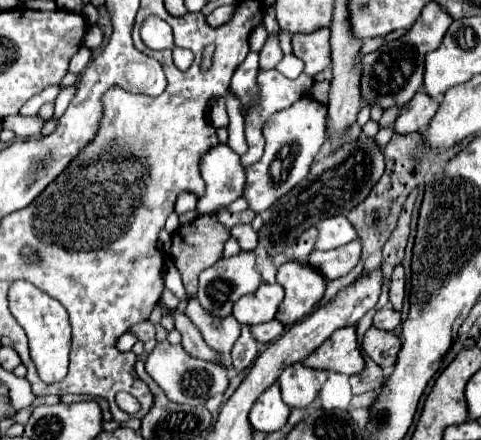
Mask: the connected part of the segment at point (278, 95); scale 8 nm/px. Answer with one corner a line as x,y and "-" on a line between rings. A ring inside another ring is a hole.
261,70
257,82
259,82
259,90
261,90
261,100
249,112
249,116
245,120
245,136
247,136
249,148
241,156
243,168
249,168
263,156
265,140
263,140
261,128
263,128
265,120
279,108
287,108
301,96
309,94
309,90
313,86
313,78
307,74
301,74
295,80
289,80
283,74
279,74
277,70
265,70
265,72

